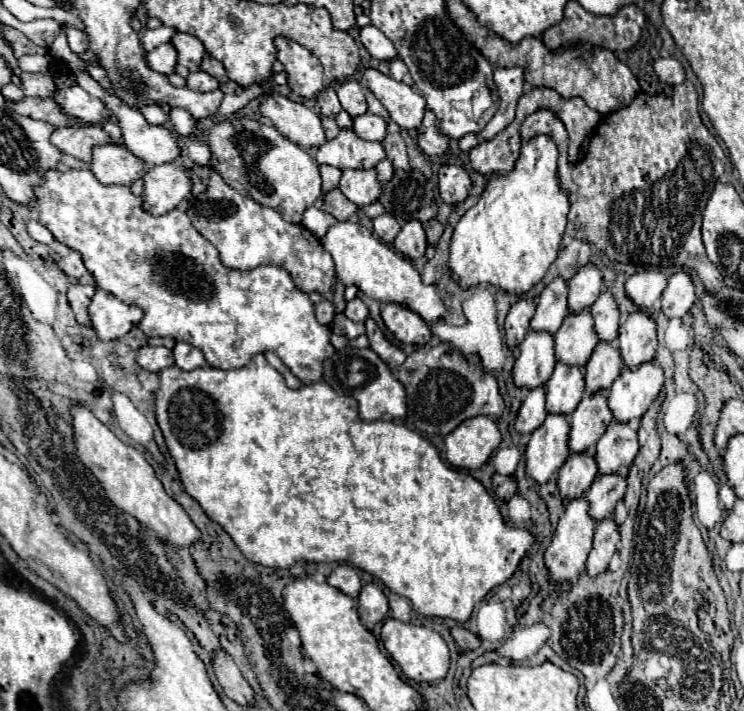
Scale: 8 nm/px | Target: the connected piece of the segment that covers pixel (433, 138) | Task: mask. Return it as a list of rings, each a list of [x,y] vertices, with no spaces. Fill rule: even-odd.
[[[425,112],[423,124],[417,128],[417,146],[427,156],[441,156],[449,148],[449,138],[437,132],[433,112]]]

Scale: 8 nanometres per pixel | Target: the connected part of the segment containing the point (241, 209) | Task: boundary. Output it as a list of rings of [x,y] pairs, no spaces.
[[[209,172],[207,190],[201,192],[187,210],[191,224],[203,234],[221,256],[221,262],[227,268],[235,270],[253,270],[263,264],[273,264],[287,270],[295,286],[305,292],[325,294],[331,290],[335,280],[335,268],[331,256],[323,250],[319,240],[299,224],[285,222],[277,210],[261,206],[253,198],[241,196],[231,186],[223,182],[217,172]]]

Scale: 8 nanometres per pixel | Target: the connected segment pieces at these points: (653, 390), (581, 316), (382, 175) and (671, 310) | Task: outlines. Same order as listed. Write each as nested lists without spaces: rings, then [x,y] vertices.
[[[645,362],[639,370],[623,370],[609,388],[607,404],[617,422],[639,420],[663,386],[663,370],[653,362]]]
[[[583,310],[579,314],[567,314],[553,340],[557,362],[583,368],[597,346],[591,312]]]
[[[381,160],[377,166],[375,166],[375,170],[377,170],[377,180],[381,182],[381,184],[385,184],[391,176],[393,176],[393,166],[391,166],[391,160]]]
[[[685,270],[675,272],[661,296],[661,310],[667,318],[683,318],[697,300],[693,282]]]

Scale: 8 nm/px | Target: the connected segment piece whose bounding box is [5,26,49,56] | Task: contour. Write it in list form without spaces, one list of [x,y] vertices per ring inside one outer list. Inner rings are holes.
[[[5,26],[5,40],[9,40],[13,44],[13,52],[17,56],[23,56],[23,54],[47,54],[49,52],[47,48],[35,46],[27,36],[23,36],[19,30],[9,28],[9,26]]]

